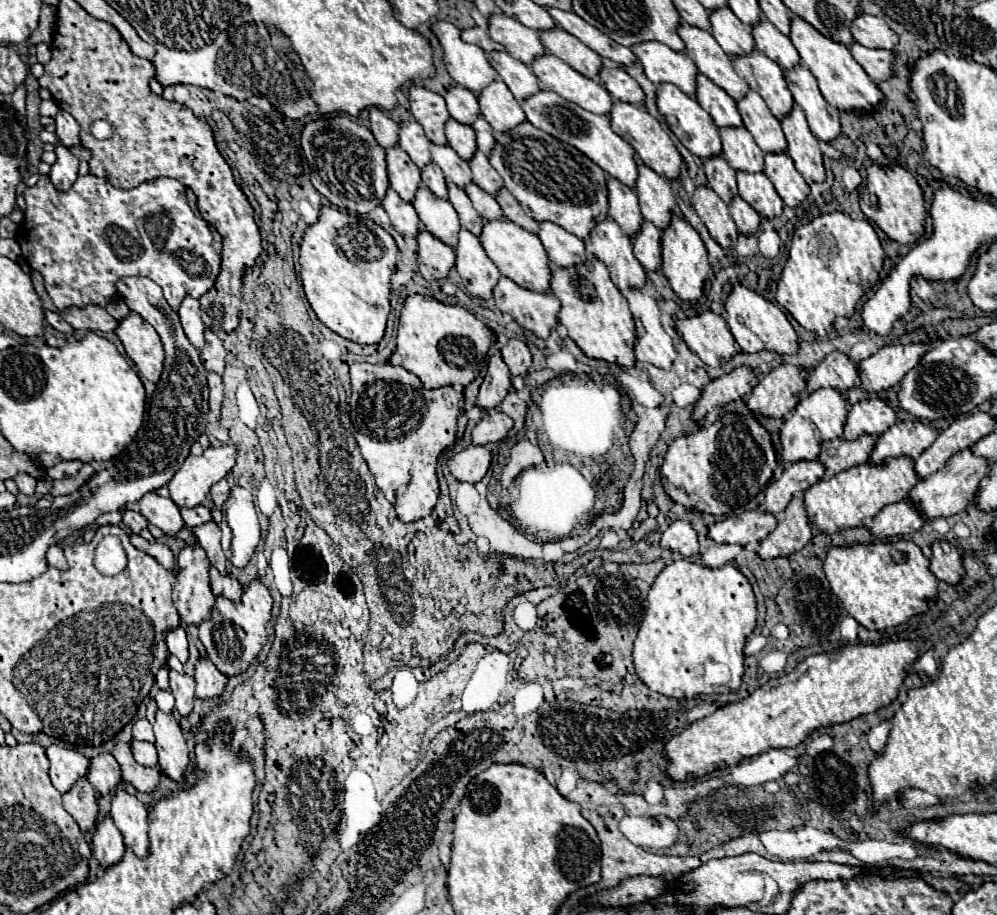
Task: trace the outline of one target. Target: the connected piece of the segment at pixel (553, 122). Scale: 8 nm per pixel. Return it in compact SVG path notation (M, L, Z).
M541 90L535 96L523 100L521 108L523 108L527 120L535 128L551 134L553 138L557 138L561 142L567 142L567 144L575 146L589 160L593 160L601 170L605 170L611 178L623 182L629 188L635 188L635 182L637 182L635 150L629 146L629 142L625 142L619 134L615 134L611 130L609 116L597 116L593 112L587 112L581 106L577 106L573 102L567 102L565 98L561 98L559 94L555 94L551 90Z

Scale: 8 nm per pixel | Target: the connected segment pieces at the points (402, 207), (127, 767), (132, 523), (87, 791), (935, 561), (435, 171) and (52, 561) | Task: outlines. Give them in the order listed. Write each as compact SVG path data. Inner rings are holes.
M387 190L387 196L385 196L385 200L383 200L383 208L385 208L385 212L389 214L389 218L391 218L391 224L393 224L393 228L401 234L401 236L417 236L419 234L419 216L415 214L415 208L413 208L413 204L409 204L409 202L403 202L397 194L395 194L395 190Z
M117 742L115 744L115 750L113 750L113 756L115 756L115 760L121 766L123 780L129 782L137 792L151 794L151 792L157 790L157 786L159 786L159 770L157 768L139 766L135 762L133 754L131 754L131 748L127 744Z
M133 510L123 512L123 524L127 528L131 528L131 532L135 532L135 534L139 534L143 528L147 528L147 520L139 512L133 512Z
M81 778L67 794L63 794L63 808L73 816L83 832L91 832L99 818L99 806L93 786Z
M933 542L931 546L933 558L931 558L931 572L945 584L959 584L965 576L963 570L963 558L959 550L949 542Z
M427 164L423 170L421 170L421 180L423 184L439 198L447 200L447 184L445 184L445 178L443 178L443 172L439 170L437 164Z
M54 544L48 549L46 558L49 565L59 570L67 570L67 560L63 549L58 544Z

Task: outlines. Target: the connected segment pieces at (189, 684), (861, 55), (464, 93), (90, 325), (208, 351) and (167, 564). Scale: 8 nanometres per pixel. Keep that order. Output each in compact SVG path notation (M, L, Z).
M175 670L169 672L169 682L171 682L171 692L177 702L177 712L187 718L193 710L193 700L195 700L195 680L189 678L187 674L177 674Z
M857 42L851 44L851 54L853 58L863 66L863 70L871 76L873 82L885 82L887 78L891 78L893 74L893 60L895 60L895 52L889 54L881 54L881 50L871 50L865 46L859 46Z
M455 86L445 94L445 102L447 102L447 110L451 114L453 120L471 126L471 122L475 122L475 118L479 118L479 102L475 98L475 94L467 88Z
M85 306L83 310L79 310L79 308L67 308L67 310L63 310L61 314L63 314L63 318L65 318L65 320L75 328L75 330L113 332L113 330L117 328L117 320L115 320L111 314L107 314L107 310L105 310L105 308L99 308L99 306Z
M205 330L205 346L201 350L201 362L203 362L207 372L215 372L215 374L221 376L223 370L225 370L225 348L223 348L223 342L211 330Z
M157 542L157 544L151 544L151 556L153 556L153 558L157 558L157 562L159 562L163 568L167 568L167 570L173 570L173 564L175 564L175 560L173 560L173 554L171 554L171 550L169 550L165 544L161 544L161 542Z

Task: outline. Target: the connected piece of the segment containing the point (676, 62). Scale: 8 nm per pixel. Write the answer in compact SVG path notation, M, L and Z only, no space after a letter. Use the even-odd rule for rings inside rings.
M641 42L635 44L633 54L639 58L645 76L657 84L675 84L687 96L695 96L697 88L697 66L685 52L675 52L661 42Z

